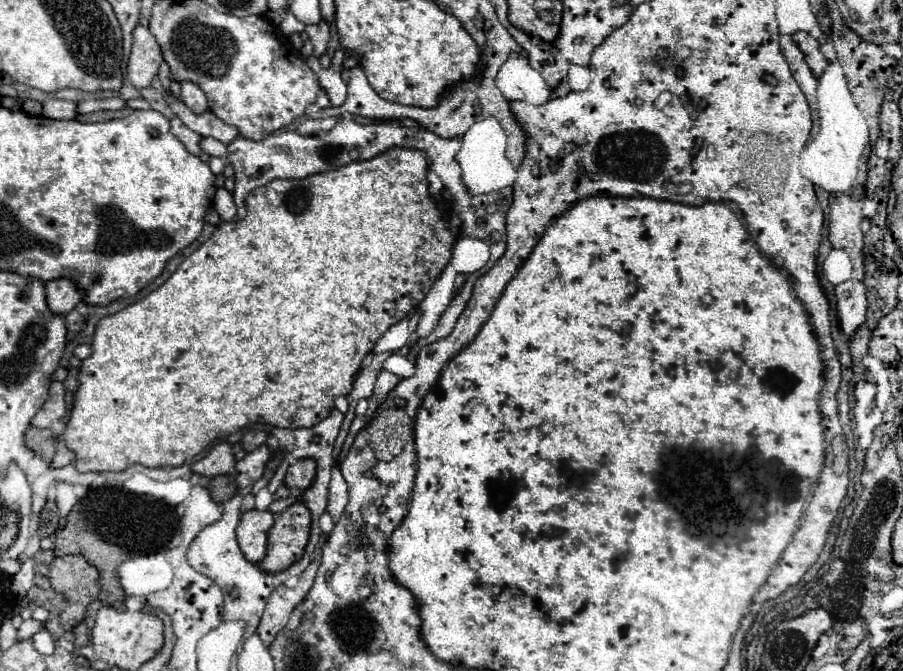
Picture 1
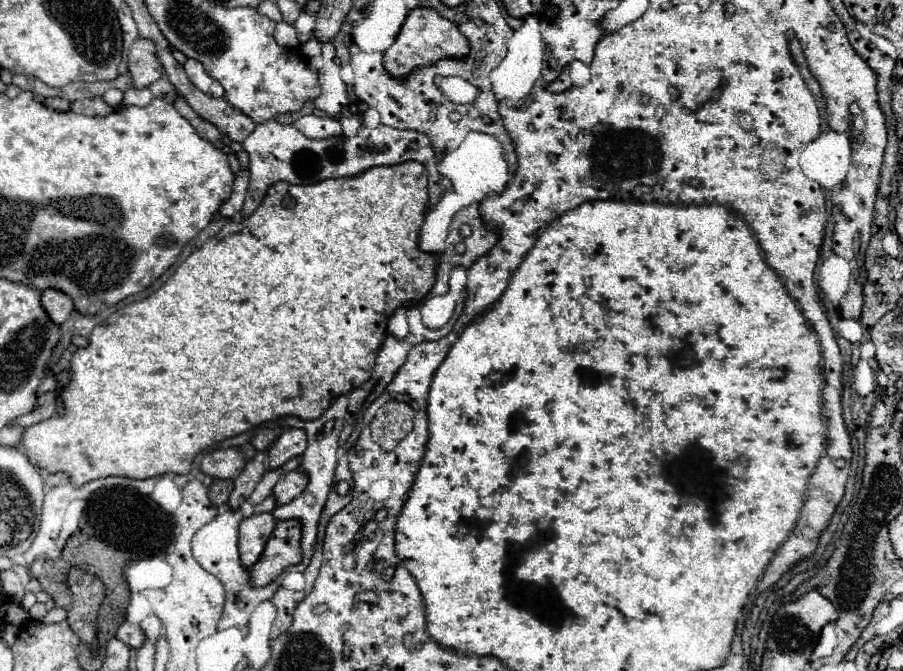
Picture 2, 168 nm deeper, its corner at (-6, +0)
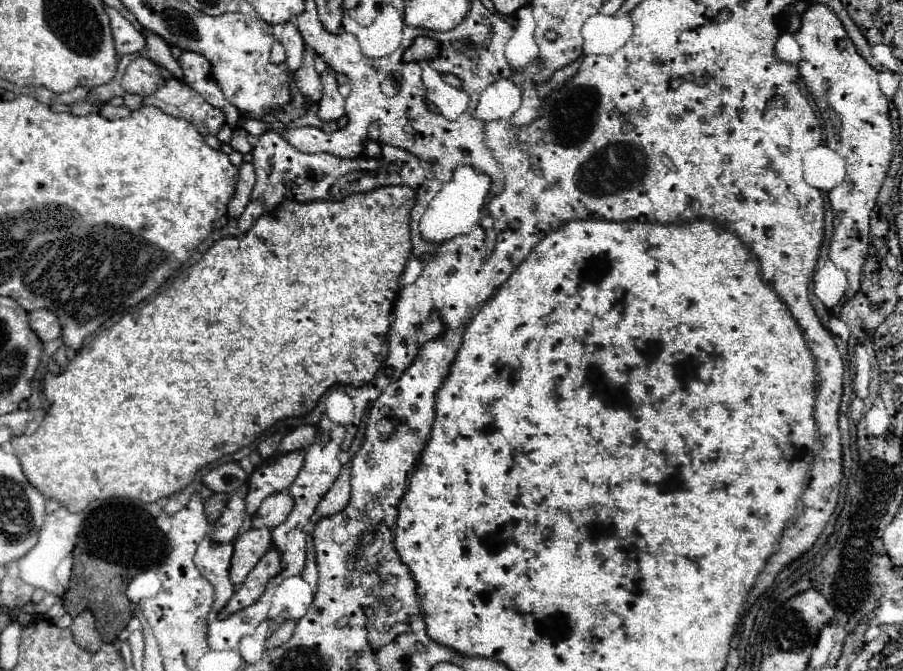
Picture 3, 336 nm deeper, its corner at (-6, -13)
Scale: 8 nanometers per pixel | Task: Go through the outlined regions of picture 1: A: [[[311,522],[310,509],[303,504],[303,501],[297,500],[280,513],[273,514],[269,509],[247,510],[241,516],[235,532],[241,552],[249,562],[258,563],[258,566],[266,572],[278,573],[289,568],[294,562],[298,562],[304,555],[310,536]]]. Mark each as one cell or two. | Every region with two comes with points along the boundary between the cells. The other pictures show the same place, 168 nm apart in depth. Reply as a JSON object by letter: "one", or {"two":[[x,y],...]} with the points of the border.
{"A":{"two":[[274,514],[273,524],[267,534],[265,554],[258,563]]}}

